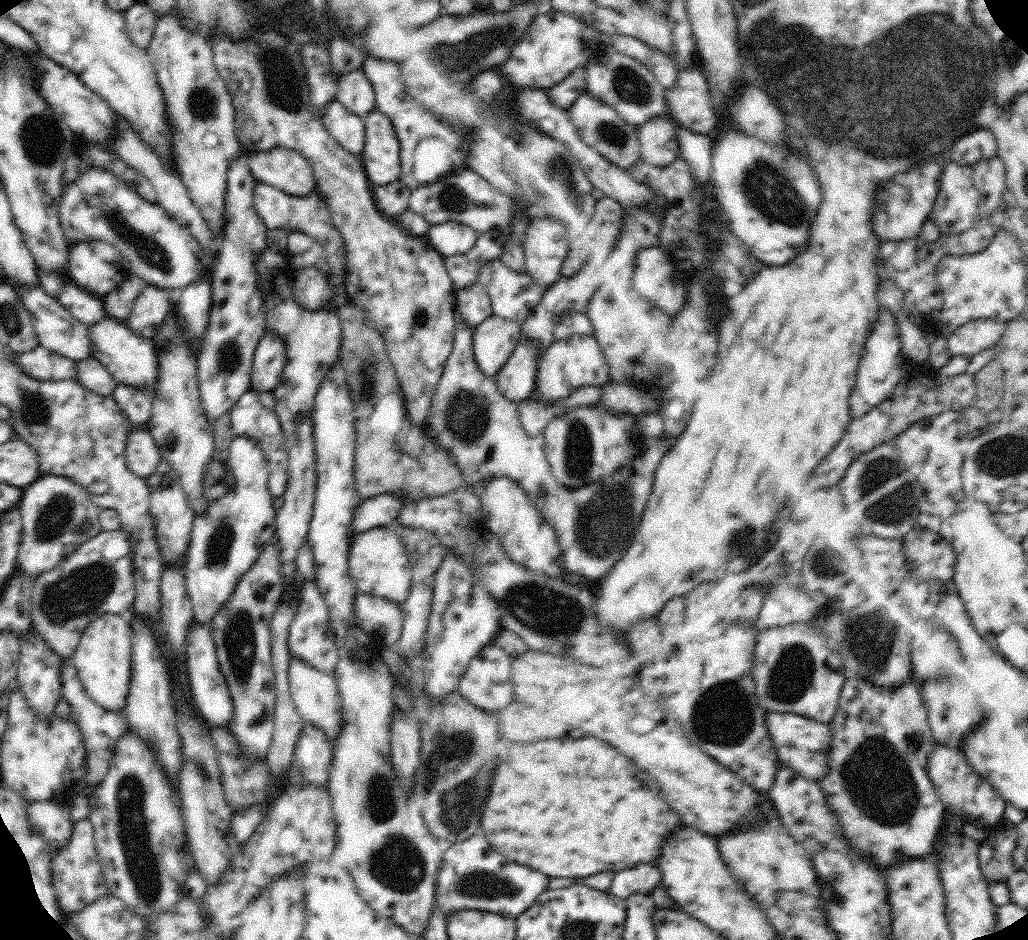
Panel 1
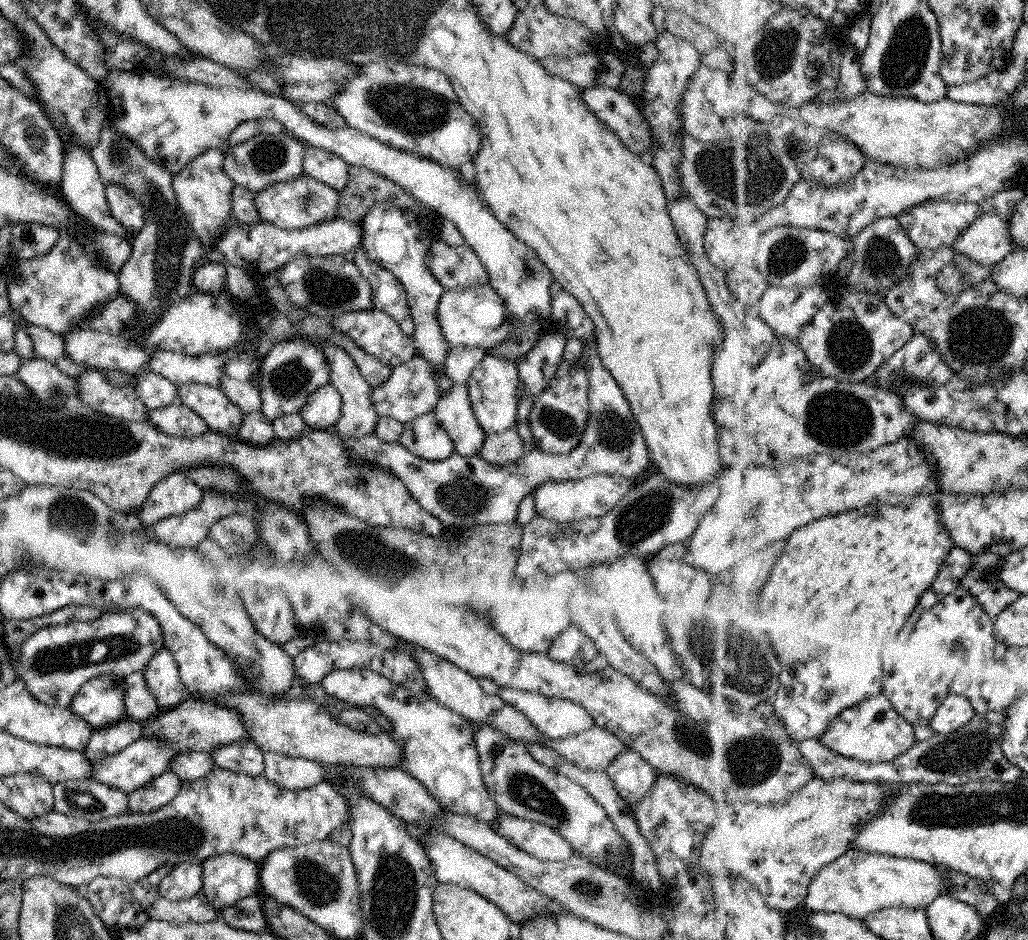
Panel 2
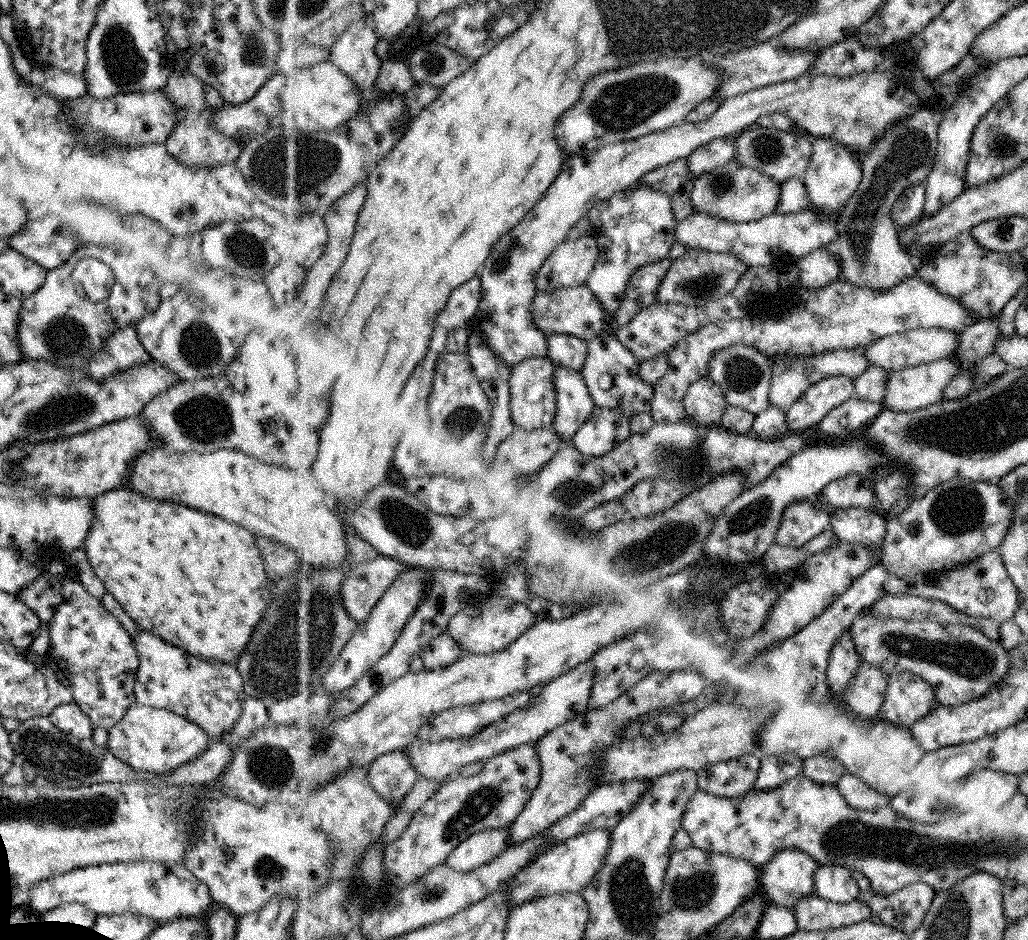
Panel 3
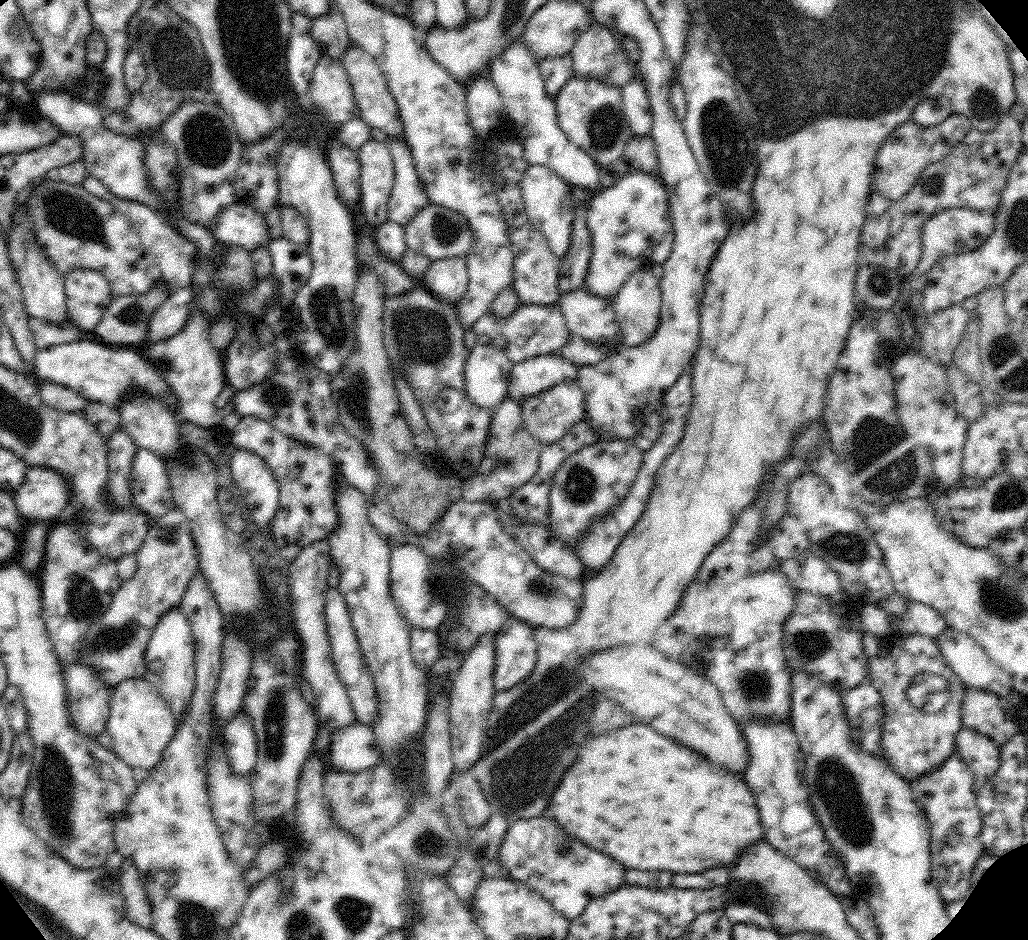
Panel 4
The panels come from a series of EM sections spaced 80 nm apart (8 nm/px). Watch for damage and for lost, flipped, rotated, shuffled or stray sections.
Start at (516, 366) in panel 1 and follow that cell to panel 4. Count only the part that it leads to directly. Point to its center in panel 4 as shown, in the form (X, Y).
(532, 374)

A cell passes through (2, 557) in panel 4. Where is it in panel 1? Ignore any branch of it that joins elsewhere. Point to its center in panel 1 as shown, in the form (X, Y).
(2, 496)

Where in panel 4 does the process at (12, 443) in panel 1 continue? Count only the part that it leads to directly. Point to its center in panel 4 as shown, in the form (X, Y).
(40, 495)

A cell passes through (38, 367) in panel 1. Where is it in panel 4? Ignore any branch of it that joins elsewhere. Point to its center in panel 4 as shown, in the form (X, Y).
(63, 398)

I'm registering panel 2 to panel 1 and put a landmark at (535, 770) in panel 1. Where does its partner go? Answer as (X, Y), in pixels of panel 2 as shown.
(783, 599)

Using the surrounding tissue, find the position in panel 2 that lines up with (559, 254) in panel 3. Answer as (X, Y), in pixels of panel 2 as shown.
(472, 259)

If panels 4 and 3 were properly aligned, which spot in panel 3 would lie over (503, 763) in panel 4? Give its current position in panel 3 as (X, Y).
(293, 659)

